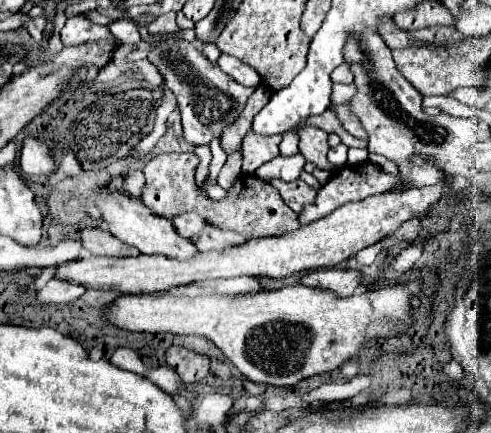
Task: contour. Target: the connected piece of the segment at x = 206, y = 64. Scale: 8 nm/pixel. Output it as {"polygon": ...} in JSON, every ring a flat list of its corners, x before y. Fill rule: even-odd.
{"polygon":[[174,12,162,14,156,22,152,22,148,26,148,34,154,38,160,36,162,40,158,40,148,50,148,60,158,68,164,84,168,86,168,90,172,90,172,94,178,100,184,138,190,144,210,144,214,138,218,138,222,134,222,128,226,124,232,124,240,116,240,112,246,106,246,100,252,96,254,88,234,82,230,76,226,76,218,68,216,62,206,60,206,56,194,44,172,38,178,32,180,32,180,28,176,24],[222,94,226,94,230,98,230,110,224,116,222,116]]}

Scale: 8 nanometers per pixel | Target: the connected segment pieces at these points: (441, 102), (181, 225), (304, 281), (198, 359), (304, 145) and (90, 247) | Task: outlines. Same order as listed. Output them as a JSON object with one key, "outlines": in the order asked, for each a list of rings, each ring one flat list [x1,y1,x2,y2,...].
{"outlines":[[[426,96,424,98,424,106,434,106,440,108,442,112,454,117,472,118,472,108,460,102,456,102,450,96]],[[184,212,184,214,176,214,172,218,172,224,174,224,174,230,178,230,180,236,184,238,190,238,194,232,196,232,196,224,194,224,194,212]],[[324,268,308,272,300,278,302,286,310,288,322,288,332,290,338,296,350,296,360,286,360,274,356,270,336,270,336,268]],[[172,346,166,352,166,360,170,368,178,372,182,382,198,382,200,378,206,378,210,372,210,360,206,356,194,354,180,346]],[[312,126,300,130,300,152,304,154,306,162,312,162,326,172,334,172,336,166,330,164,326,158,328,148,328,134,324,130]],[[84,228,80,232,80,240,82,246,86,248,86,252,94,254,94,256,138,256,140,252,132,246,124,246,118,242,118,238,108,236,108,230,102,228]]]}

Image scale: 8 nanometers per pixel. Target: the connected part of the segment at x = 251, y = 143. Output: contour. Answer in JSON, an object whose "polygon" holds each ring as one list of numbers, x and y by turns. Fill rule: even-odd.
{"polygon":[[254,132,246,134,246,140,242,142,244,152,244,174,254,174,256,168,260,168,264,162,278,156,278,144,282,142,282,134,276,136,256,136]]}

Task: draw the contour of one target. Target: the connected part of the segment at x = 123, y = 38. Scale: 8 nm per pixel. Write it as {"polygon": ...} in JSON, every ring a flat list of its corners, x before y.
{"polygon":[[118,20,118,22,112,22,108,28,110,28,110,32,114,36,118,36,118,40,122,44,140,46,141,36,138,28,134,26,134,22,130,22,130,20]]}

